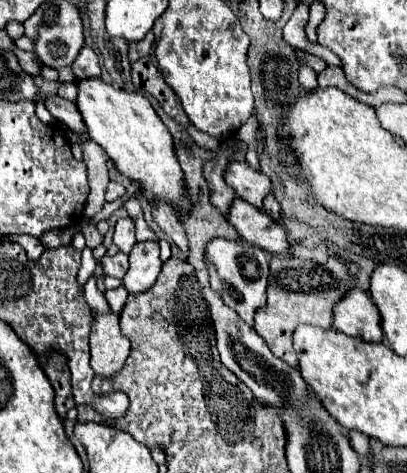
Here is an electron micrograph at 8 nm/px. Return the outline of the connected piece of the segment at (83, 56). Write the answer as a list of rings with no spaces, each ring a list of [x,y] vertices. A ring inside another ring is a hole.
[[[83,46],[79,56],[73,60],[71,64],[73,68],[73,74],[77,80],[83,80],[83,78],[97,78],[99,76],[99,62],[97,62],[97,54],[89,48],[89,46]]]

